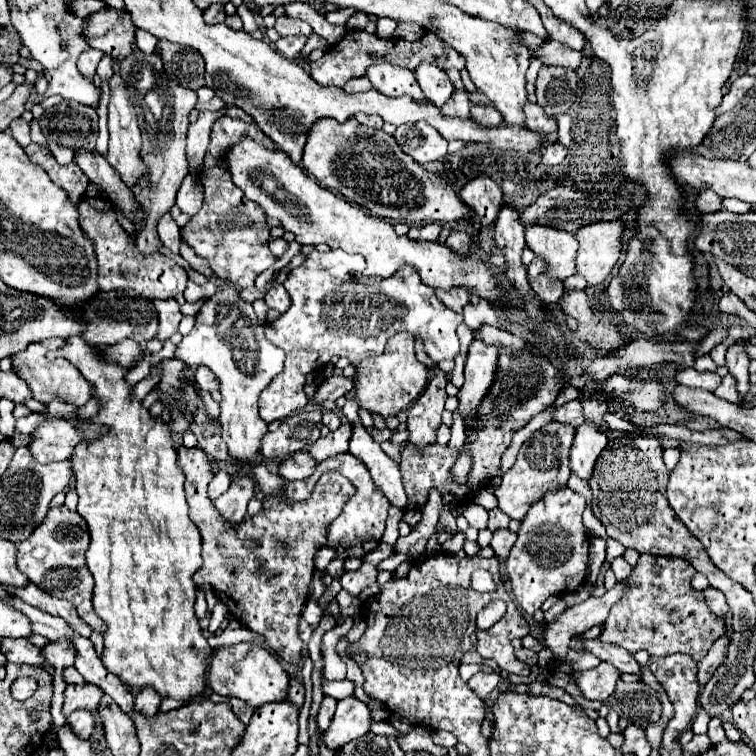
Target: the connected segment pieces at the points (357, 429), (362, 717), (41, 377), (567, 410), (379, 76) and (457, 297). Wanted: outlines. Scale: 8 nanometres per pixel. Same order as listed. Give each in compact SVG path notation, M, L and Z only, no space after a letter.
M348 399L346 405L342 407L344 417L350 421L350 425L354 425L354 433L350 439L350 453L356 455L368 467L374 483L384 491L390 503L404 509L406 493L400 479L400 467L372 439L368 429L362 425L358 411L360 411L360 405L354 399Z
M346 697L338 701L332 725L330 729L324 731L322 739L330 749L338 749L340 745L346 745L348 741L366 735L372 723L374 721L372 721L370 707L356 697Z
M46 339L46 341L30 343L26 351L12 355L12 369L18 377L22 377L28 383L34 399L42 403L48 403L52 399L62 399L66 403L82 407L88 403L88 399L92 399L94 385L90 385L70 361L60 357L58 349L64 345L66 345L66 339Z
M578 399L562 405L560 409L556 409L554 419L562 421L562 423L568 423L575 428L582 425L586 420L581 402Z
M372 65L366 73L366 77L370 79L372 87L376 91L380 91L386 97L414 97L414 101L422 101L422 103L430 103L426 101L426 97L422 97L422 89L418 85L418 81L414 81L414 73L396 65Z
M434 289L436 297L450 309L454 309L456 313L462 313L462 307L468 303L468 293L466 289Z

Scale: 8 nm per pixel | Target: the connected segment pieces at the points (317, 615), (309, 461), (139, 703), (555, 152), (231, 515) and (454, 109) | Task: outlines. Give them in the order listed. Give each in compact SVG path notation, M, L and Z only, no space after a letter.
M308 601L306 605L304 605L304 611L302 611L302 617L310 623L310 625L318 625L320 623L320 619L322 619L322 609L318 607L318 603L316 601Z
M304 451L304 453L294 453L294 457L288 457L278 465L278 471L284 479L306 479L314 473L316 461Z
M142 689L134 699L134 711L142 713L144 717L154 717L160 707L160 697L154 689Z
M552 143L552 145L542 149L542 163L546 163L546 165L558 165L558 163L564 161L566 153L568 153L568 149L564 145Z
M244 473L236 477L230 489L214 501L214 507L222 513L222 517L226 517L226 521L230 521L230 525L238 525L246 517L246 505L252 497L254 479L248 473Z
M456 91L452 99L440 107L440 113L446 117L470 117L470 99L466 93Z

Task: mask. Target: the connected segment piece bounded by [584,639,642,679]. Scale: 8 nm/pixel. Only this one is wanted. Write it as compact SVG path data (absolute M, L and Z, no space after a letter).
M584 639L584 645L598 659L608 661L616 669L620 669L620 673L632 673L632 675L638 675L642 679L642 665L638 665L638 661L634 661L634 655L626 653L626 649L616 647L616 645L606 645L598 639Z

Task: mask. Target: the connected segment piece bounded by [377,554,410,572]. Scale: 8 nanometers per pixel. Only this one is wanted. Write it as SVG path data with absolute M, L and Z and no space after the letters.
M406 554L391 555L389 558L384 559L377 566L378 571L389 570L393 571L404 561L410 560L409 556Z

